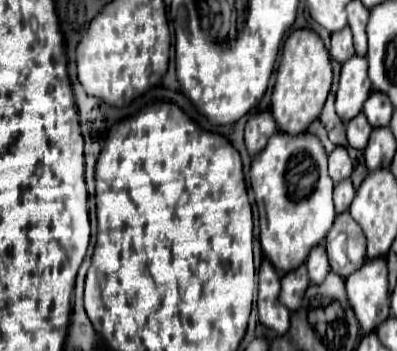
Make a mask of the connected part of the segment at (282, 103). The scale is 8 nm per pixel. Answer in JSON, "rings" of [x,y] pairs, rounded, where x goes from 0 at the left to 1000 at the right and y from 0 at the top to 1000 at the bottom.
{"rings":[[[776,80],[741,85],[710,148],[710,182],[700,188],[695,245],[685,268],[685,325],[700,353],[700,365],[720,382],[761,382],[776,370],[776,359],[806,330],[811,302],[826,279],[836,245],[836,188],[831,188],[831,154],[816,137],[816,120],[806,103]]]}

